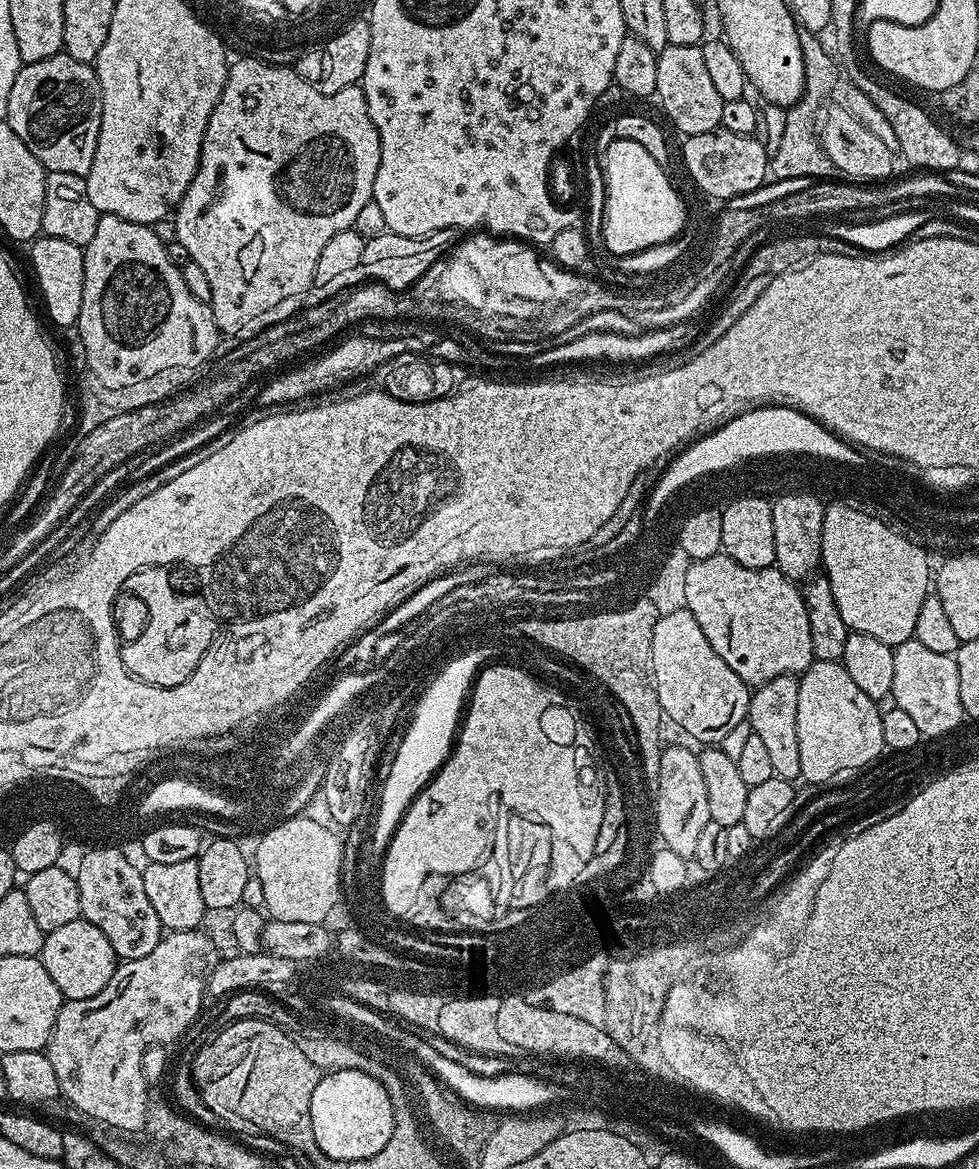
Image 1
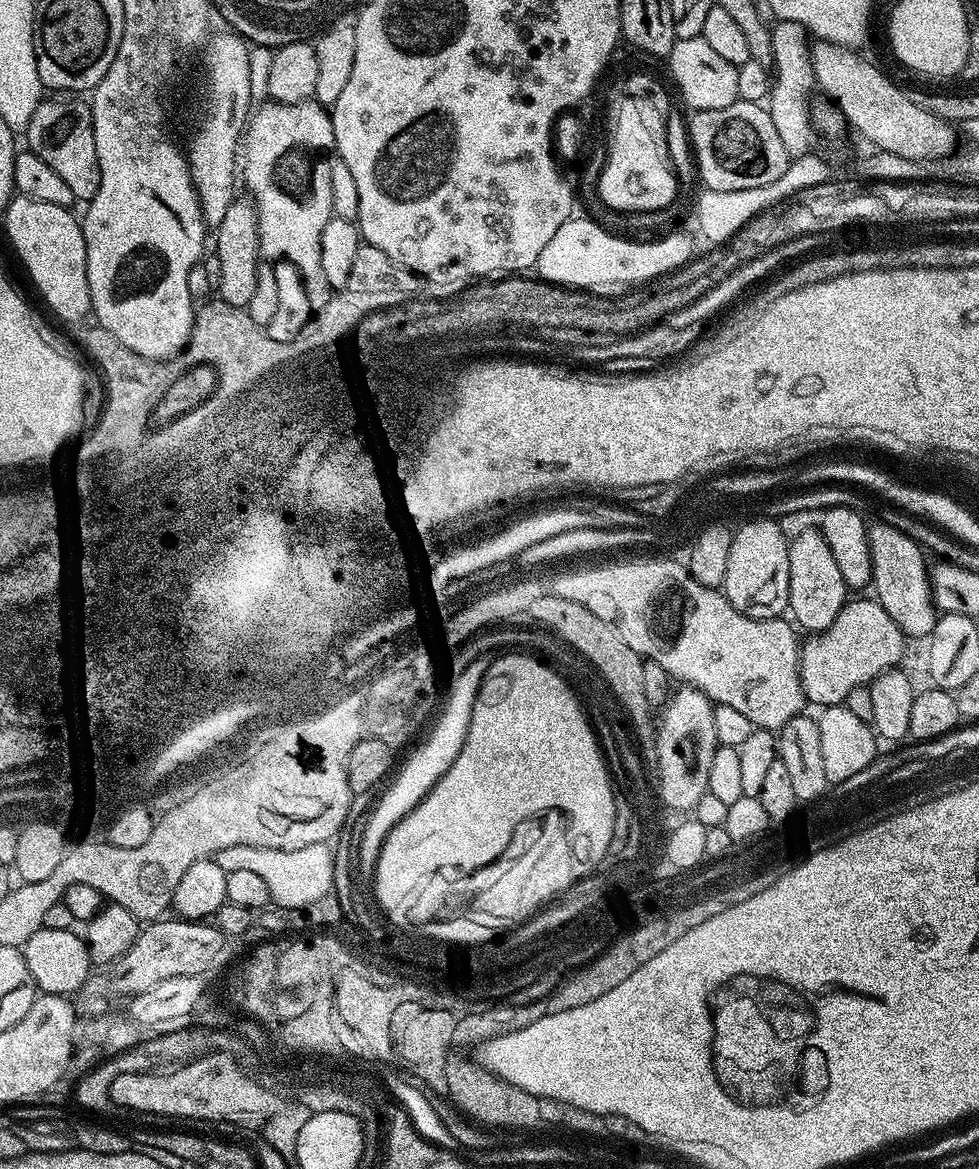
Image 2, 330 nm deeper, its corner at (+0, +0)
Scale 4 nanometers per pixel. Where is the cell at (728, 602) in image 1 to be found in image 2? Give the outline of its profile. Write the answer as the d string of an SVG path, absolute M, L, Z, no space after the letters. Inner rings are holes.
M849 599L828 629L809 635L800 645L800 681L809 705L840 706L846 694L872 683L878 674L895 668L904 656L904 631L886 614L879 600Z

